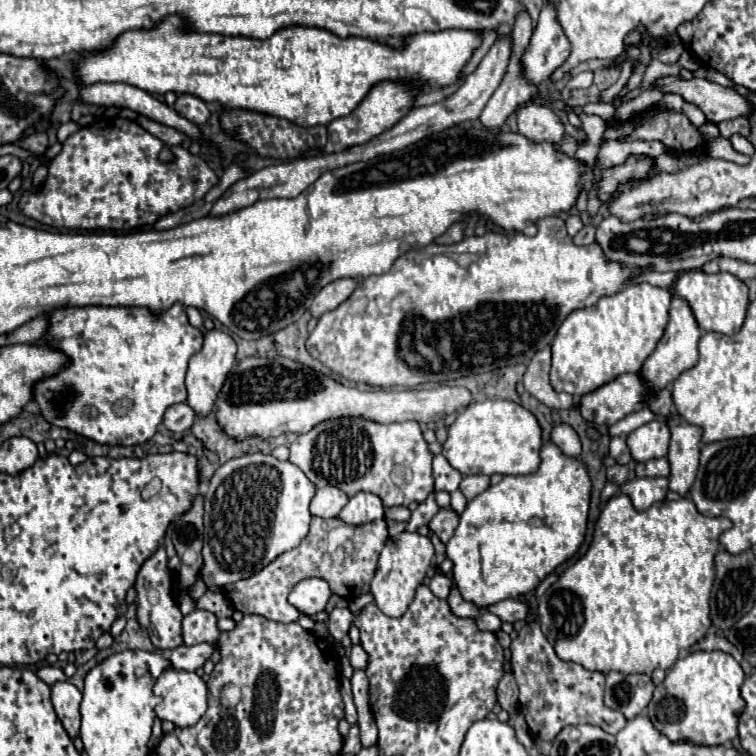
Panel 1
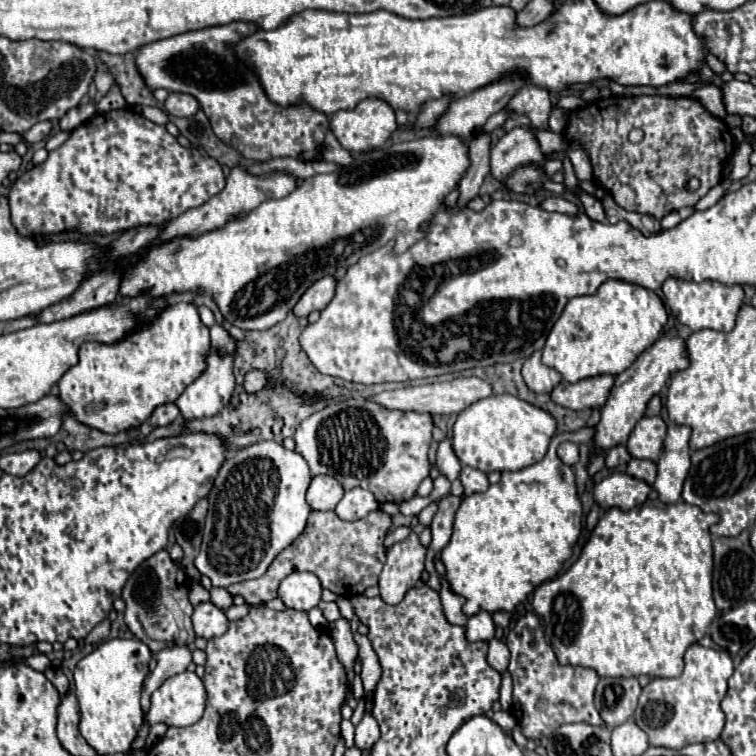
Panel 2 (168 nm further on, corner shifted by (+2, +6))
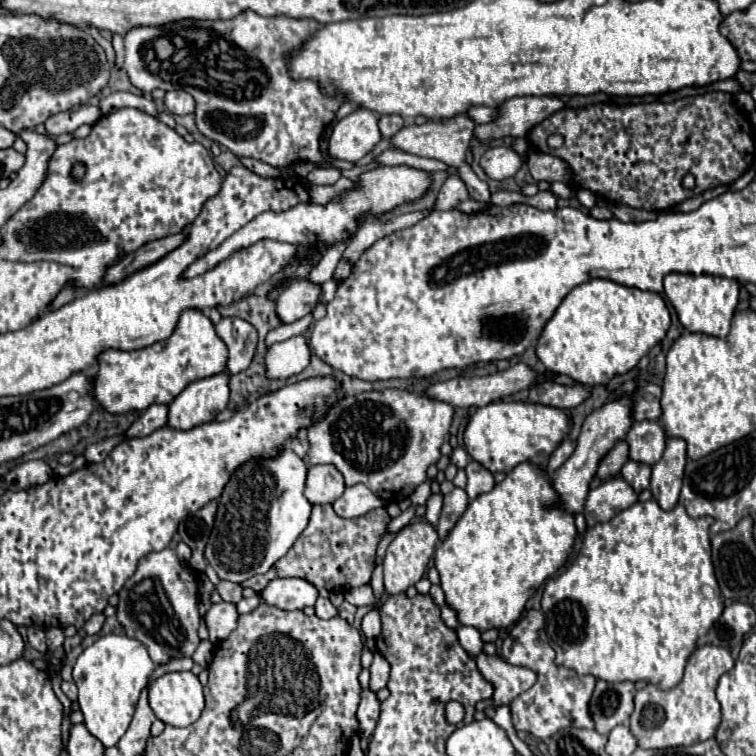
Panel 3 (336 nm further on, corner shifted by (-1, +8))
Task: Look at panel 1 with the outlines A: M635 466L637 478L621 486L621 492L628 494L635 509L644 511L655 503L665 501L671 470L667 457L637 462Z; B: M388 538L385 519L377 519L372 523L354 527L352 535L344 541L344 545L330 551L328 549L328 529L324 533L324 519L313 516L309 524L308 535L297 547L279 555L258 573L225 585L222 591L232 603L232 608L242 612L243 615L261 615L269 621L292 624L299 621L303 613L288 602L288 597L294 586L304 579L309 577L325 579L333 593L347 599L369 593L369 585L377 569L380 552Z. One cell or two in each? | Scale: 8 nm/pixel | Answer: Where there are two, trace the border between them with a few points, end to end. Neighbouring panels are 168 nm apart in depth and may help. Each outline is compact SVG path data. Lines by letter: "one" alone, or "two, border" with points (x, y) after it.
A: two, border (668, 477), (645, 476), (637, 478)
B: one

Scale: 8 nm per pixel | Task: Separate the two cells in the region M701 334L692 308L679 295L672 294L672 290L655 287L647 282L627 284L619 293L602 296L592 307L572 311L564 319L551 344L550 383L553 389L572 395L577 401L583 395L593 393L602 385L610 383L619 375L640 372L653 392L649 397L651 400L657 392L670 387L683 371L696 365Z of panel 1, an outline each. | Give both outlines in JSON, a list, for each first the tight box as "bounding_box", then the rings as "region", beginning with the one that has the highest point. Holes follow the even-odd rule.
[{"bounding_box":[551,282,672,401],"region":[[[647,282],[627,284],[619,293],[602,296],[592,307],[572,311],[551,344],[553,389],[572,395],[577,401],[619,375],[639,372],[664,336],[672,296],[672,290]]]},{"bounding_box":[639,294,702,400],"region":[[[673,294],[669,309],[669,321],[664,330],[664,336],[660,339],[652,355],[644,361],[644,365],[639,371],[640,374],[643,374],[644,381],[648,382],[653,392],[649,400],[655,398],[655,394],[660,392],[660,390],[670,387],[683,371],[687,371],[693,365],[696,365],[697,358],[699,358],[699,339],[701,334],[702,331],[688,302],[681,299],[679,295]]]}]

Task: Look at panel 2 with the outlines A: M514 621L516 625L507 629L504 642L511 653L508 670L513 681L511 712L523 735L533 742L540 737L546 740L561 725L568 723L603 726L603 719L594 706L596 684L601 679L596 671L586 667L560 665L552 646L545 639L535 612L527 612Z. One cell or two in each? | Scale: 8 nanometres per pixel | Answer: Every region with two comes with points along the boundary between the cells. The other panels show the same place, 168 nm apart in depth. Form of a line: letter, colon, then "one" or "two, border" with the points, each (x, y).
A: one

